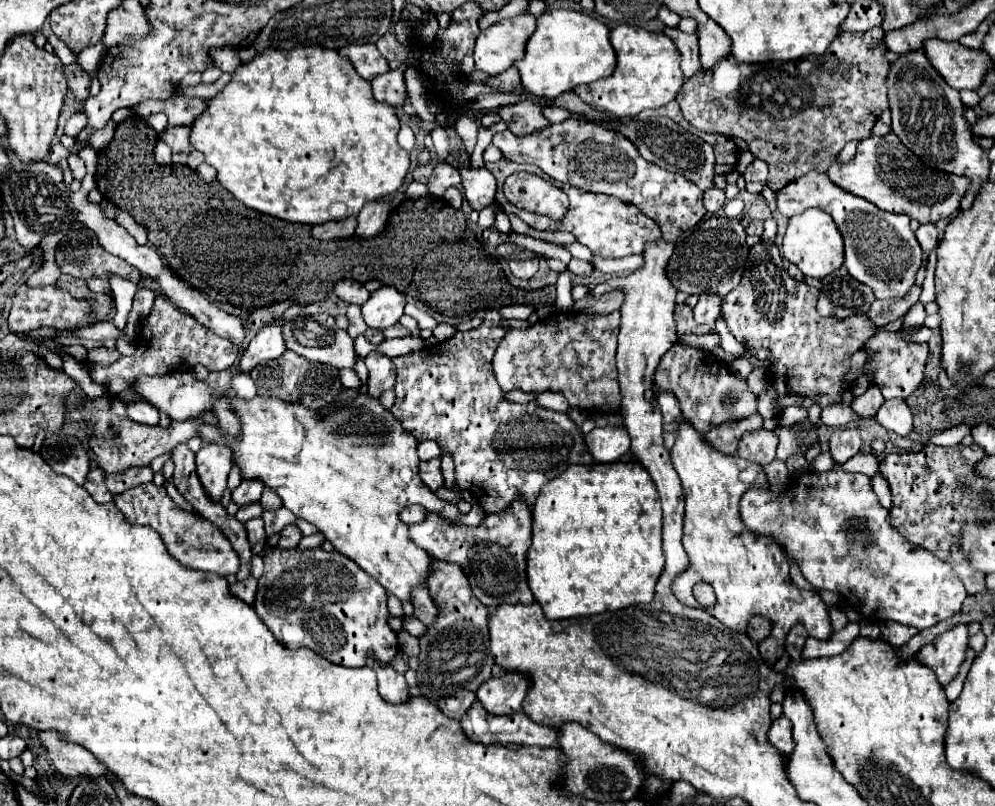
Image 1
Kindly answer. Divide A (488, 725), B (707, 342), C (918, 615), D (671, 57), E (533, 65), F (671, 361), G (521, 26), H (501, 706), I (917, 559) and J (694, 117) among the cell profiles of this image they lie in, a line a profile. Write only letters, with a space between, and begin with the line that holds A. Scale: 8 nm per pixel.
A
B
C I
D
E
F
G
H
J

